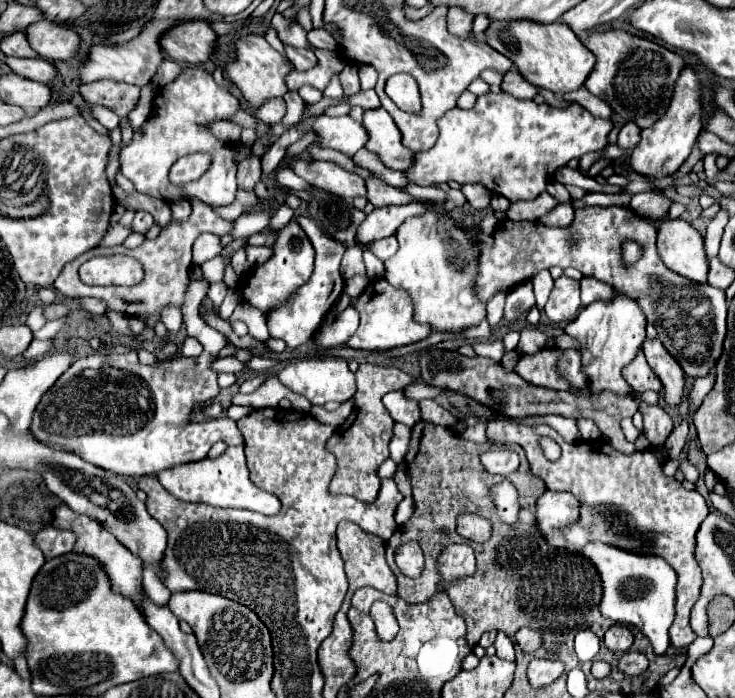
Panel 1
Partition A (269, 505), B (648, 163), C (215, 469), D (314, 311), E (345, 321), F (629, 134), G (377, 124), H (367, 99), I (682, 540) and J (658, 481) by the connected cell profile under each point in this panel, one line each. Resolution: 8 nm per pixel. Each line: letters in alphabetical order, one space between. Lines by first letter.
A C
B
D
E
F
G
H
I J

